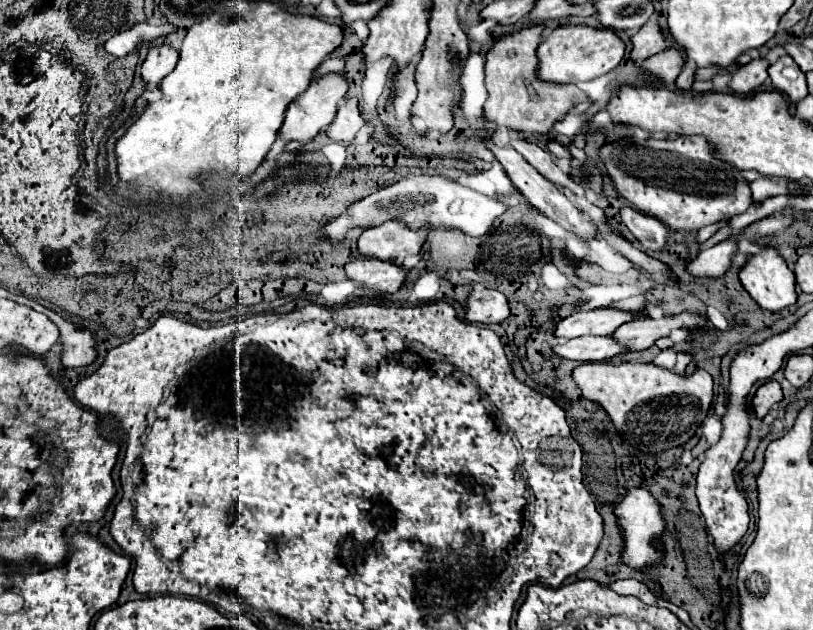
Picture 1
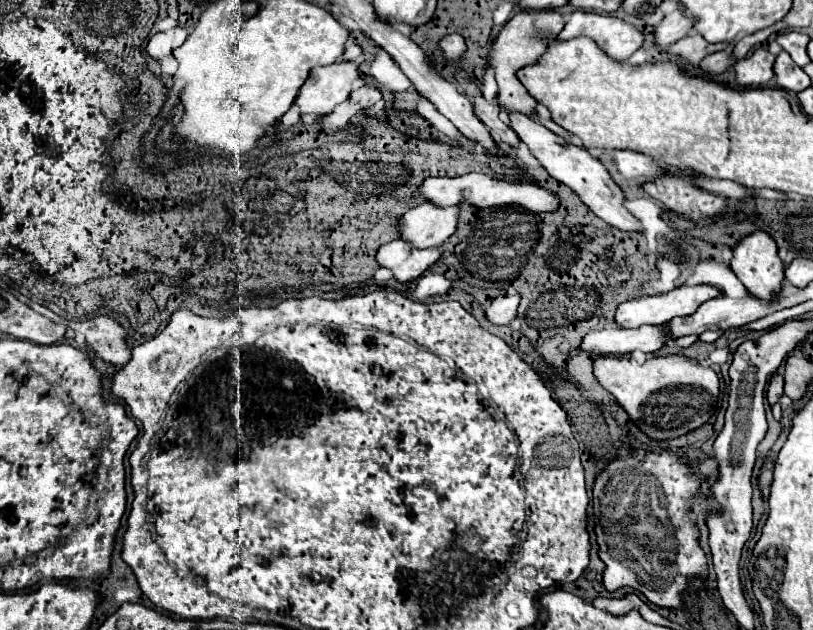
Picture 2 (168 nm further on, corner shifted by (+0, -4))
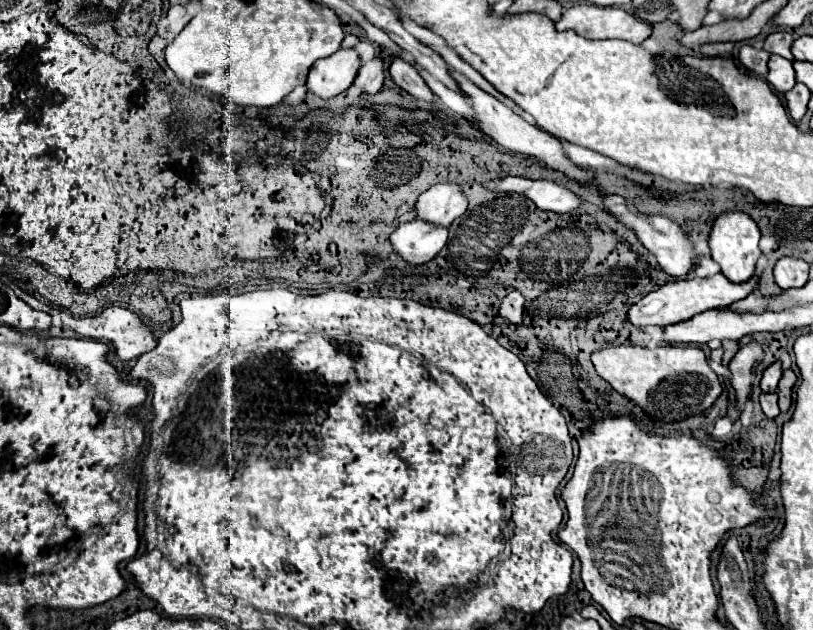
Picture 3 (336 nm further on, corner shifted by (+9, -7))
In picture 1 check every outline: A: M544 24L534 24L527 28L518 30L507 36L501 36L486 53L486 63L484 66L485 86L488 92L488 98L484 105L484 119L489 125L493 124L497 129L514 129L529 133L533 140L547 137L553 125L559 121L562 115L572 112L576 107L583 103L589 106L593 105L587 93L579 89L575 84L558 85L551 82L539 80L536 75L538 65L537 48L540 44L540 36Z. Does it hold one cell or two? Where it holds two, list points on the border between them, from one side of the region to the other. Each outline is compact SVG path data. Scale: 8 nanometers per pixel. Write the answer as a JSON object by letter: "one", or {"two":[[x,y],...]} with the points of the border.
{"A":"one"}

